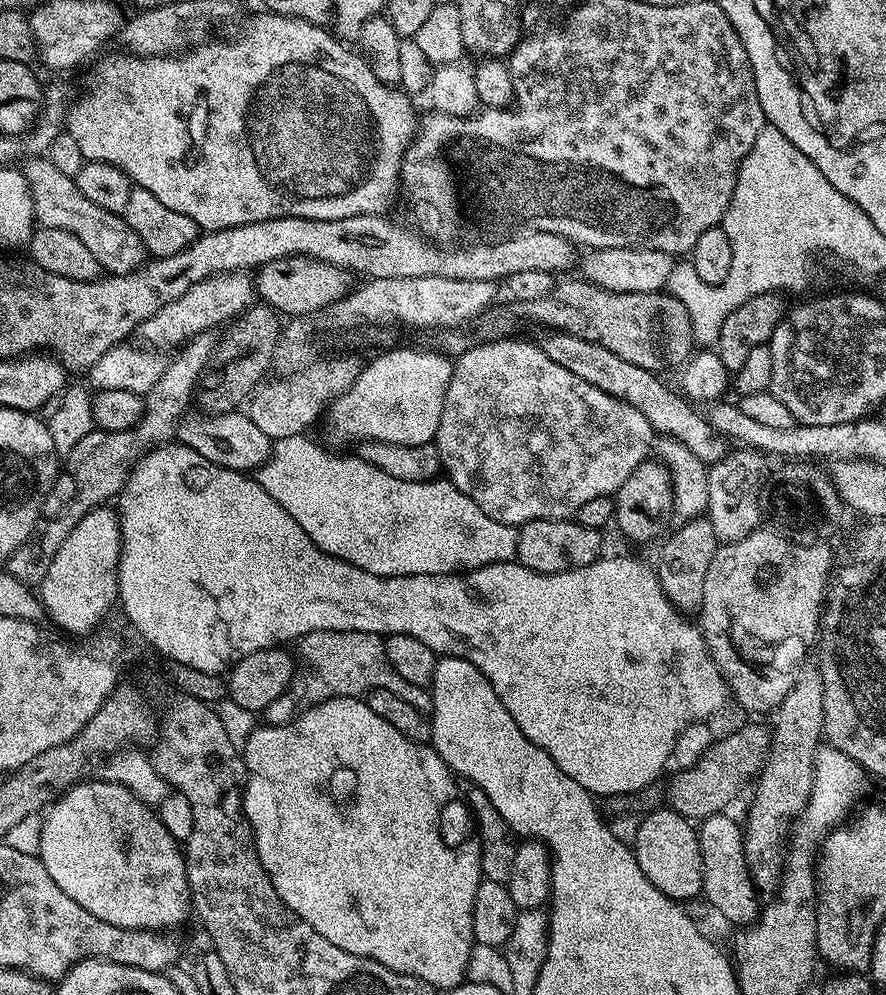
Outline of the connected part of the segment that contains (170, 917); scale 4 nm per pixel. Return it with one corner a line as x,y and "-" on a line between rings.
85,778
79,784
73,784
43,813
42,842
40,843
39,858
42,866
46,866
46,874
50,874
50,878
54,878
54,882
58,882
58,886
62,886
64,893
70,894
70,898
74,898
74,902
78,902
78,906
82,906
82,910
90,910
90,914
94,914
94,918
102,918
102,922
110,922
110,926
145,928
151,932
176,930
172,928
186,923
188,912
190,916
190,913
193,911
192,892
188,889
188,875
186,874
185,859
181,845
172,837
170,830
166,830
166,826
162,826
159,815
149,805
143,804
129,788
121,784
115,784
112,780
103,778
92,779

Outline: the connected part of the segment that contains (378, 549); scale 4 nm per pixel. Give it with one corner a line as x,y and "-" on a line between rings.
305,434
275,441
272,452
268,455
268,460
261,468
256,469
254,478
260,483
262,490
266,490
266,494
270,494
270,498
274,498
274,502
278,502
278,506
282,506
282,510
286,510
286,514
290,514
290,518
294,518
294,522
298,522
298,526
302,526
302,530
306,530
310,542
314,542
314,546
318,546
326,554
344,560
346,563
366,570
375,576
450,576
462,572
473,572
475,568
481,568
482,566
507,564
515,561
516,547
518,546
517,529
511,524
503,524
494,518
490,518
490,514
483,512
470,498
466,498
466,494
458,491
452,485
451,480
435,478
428,481
402,481
399,478
391,477
390,474
386,474
386,471
380,470
378,466
364,461
357,454
335,456
331,452
331,450
333,451
331,447
328,447
329,449
323,448
318,441
311,440
310,437
311,435

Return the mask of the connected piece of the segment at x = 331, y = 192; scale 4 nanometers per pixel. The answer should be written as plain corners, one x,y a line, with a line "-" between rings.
264,10
261,11
261,13
261,16
256,16
249,22
248,36
240,36
237,40
216,40
213,44
200,42
191,50
177,55
140,56
135,54
124,54
126,56
108,56
105,60
97,59
95,61
95,64
97,63
96,73
92,76
92,85
89,86
88,93
86,93
77,104
75,101
67,111
66,131
78,142
79,149
82,150
85,160
110,162
110,166
118,166
118,170
122,170
129,178
131,178
135,187
150,190
150,194
154,194
154,198
158,198
158,202
163,202
166,206
170,206
170,210
178,210
190,218
194,218
194,222
201,230
216,232
220,228
240,228
244,224
253,224
254,222
262,222
263,220
280,220
283,216
310,218
311,220
337,220
338,218
350,218
351,216
359,216
360,214
370,214
371,216
374,216
387,213
389,211
387,208
391,206
392,199
395,198
396,192
398,196
400,163
406,154
406,150
412,145
412,140
416,136
416,129
418,127
416,108
408,101
411,99
409,99
399,87
391,84
383,84
383,82
374,74
374,70
370,70
370,66
364,61
364,58
360,55
359,51
352,49
351,52
351,50
348,49
351,47
349,47
345,41
333,35
327,27
311,24
302,18
283,16
277,12

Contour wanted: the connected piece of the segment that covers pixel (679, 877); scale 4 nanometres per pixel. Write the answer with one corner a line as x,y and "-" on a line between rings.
667,806
657,808
655,812
648,813
647,816
641,819
638,826
638,834
634,841
634,851
642,874
654,887
662,890
662,894
666,894
669,898
677,902
689,902
688,900
694,899
695,896
699,897
703,893
702,854
698,850
696,828
693,821
687,820
685,816
679,816

